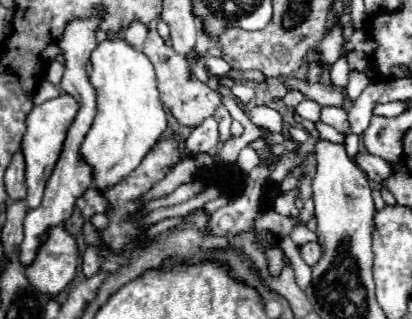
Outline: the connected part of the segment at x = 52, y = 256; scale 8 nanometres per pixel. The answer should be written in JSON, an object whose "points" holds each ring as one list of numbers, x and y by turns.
{"points":[[56,226,48,230,48,238,40,244,34,262,26,268,26,276,34,288,56,296,74,278,76,262,76,240,62,226]]}

